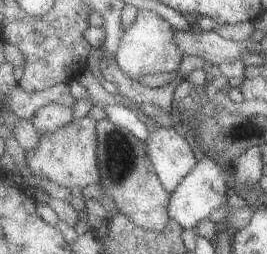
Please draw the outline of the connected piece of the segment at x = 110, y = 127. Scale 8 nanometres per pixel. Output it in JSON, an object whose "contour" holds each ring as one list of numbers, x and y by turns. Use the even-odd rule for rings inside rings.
{"contour":[[110,119,98,121,98,158,103,193,109,195,117,213,127,215,141,227,163,231,170,223,170,191,163,187,155,171,146,141,137,139,127,128,120,127]]}

